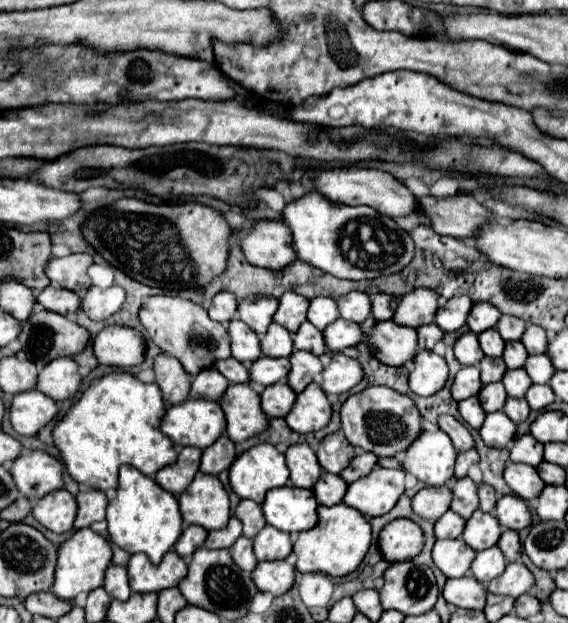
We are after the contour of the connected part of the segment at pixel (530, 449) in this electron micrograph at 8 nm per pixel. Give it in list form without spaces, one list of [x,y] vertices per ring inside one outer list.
[[[530,434],[516,438],[514,446],[510,450],[510,460],[538,466],[540,462],[544,462],[544,444],[536,442],[536,438],[532,438]]]

